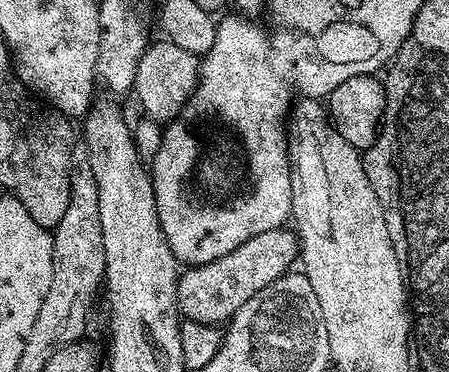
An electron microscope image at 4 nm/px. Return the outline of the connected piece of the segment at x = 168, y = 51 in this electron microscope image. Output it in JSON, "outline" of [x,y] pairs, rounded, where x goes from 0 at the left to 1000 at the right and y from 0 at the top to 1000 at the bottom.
{"outline":[[[370,108],[339,110],[305,172],[305,204],[296,234],[296,263],[310,272],[316,304],[356,333],[396,317],[408,285],[425,266],[437,226],[443,223],[445,164],[445,148],[412,140],[412,129],[394,129],[394,118]]]}

